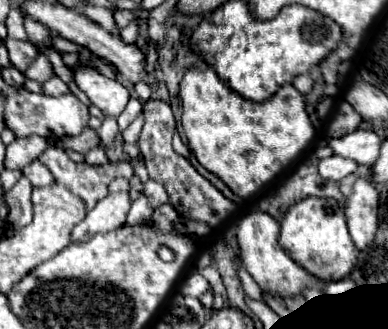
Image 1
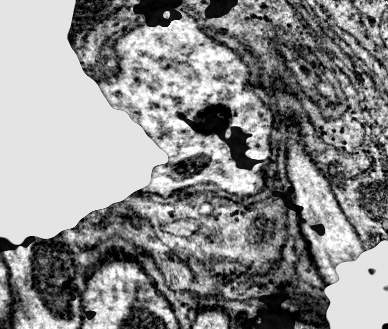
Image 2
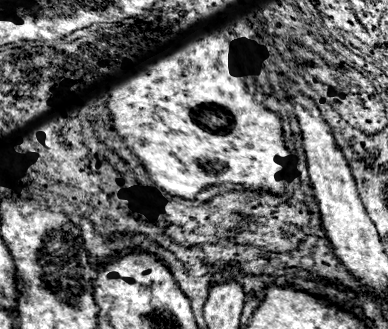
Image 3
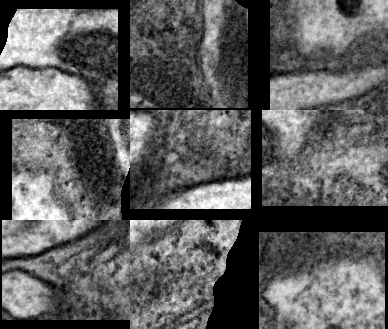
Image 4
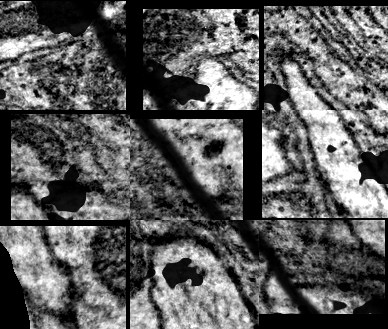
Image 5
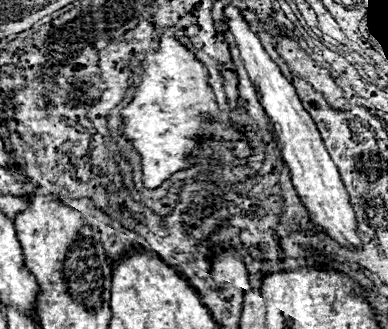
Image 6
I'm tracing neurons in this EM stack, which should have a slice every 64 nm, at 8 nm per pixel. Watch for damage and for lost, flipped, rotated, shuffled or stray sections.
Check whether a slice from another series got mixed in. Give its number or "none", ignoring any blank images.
1

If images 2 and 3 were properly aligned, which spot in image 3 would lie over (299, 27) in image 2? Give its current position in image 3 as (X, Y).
(294, 13)

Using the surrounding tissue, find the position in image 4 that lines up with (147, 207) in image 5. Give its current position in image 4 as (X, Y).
(287, 201)

